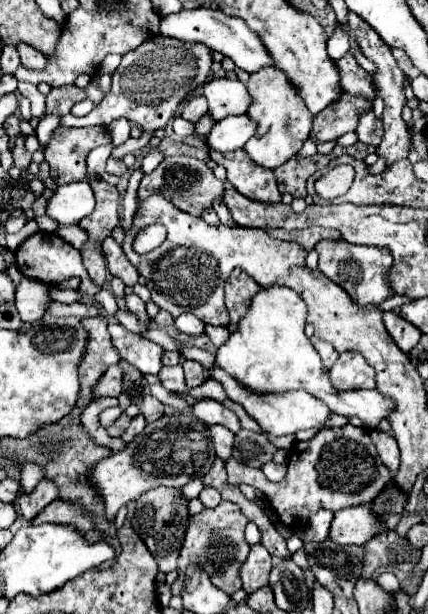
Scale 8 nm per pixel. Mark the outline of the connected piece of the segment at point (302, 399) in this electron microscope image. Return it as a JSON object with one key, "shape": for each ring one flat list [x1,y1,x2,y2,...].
{"shape":[[213,363,213,367,209,369,209,377,219,381,227,393,227,397,235,403,239,403,257,423,259,427,273,435,273,437,281,437,281,435,289,435,289,433,297,433,301,429,311,429,311,427,321,427,325,423,325,419,329,417,329,407,325,407,325,403,321,403,319,399,315,399,313,395,305,393,305,391,285,391,285,393,255,393,251,389,247,389,243,383,237,383,237,379,233,379,231,375,227,375,217,363]]}

